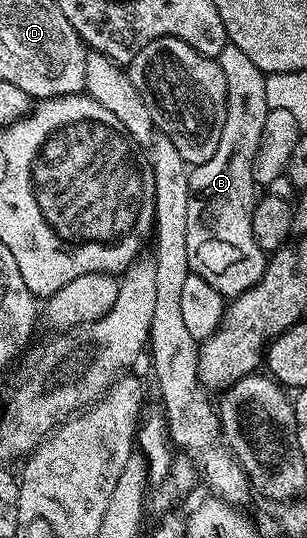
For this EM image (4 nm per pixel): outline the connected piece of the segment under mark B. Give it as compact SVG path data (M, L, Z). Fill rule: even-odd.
M228 43L220 51L220 55L216 60L220 71L224 71L226 118L224 119L224 131L220 131L220 143L216 146L216 152L213 153L212 159L208 159L203 165L195 165L190 169L190 190L188 191L188 263L190 264L190 272L193 276L204 279L204 283L212 286L223 299L233 299L244 291L248 291L266 273L268 253L261 249L252 231L252 215L256 202L256 194L254 195L256 186L254 184L254 176L252 175L252 167L256 159L256 147L260 147L260 135L264 132L264 119L268 119L270 108L268 107L268 95L264 95L264 83L266 82L267 74L262 73L260 67L256 67L256 63L252 63L252 59L248 59L248 55L244 55L244 51L240 51L240 47Z

